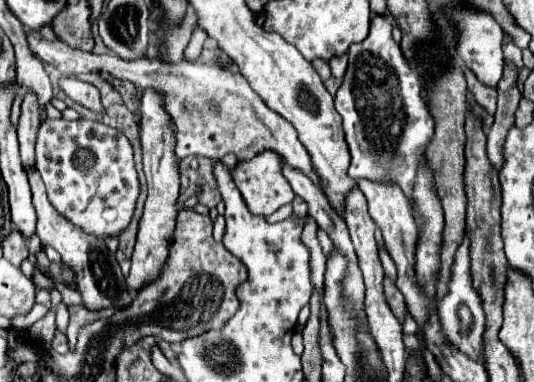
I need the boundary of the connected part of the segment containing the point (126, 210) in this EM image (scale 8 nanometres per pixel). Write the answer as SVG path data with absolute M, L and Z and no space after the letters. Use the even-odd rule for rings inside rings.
M46 119L40 125L36 141L36 171L56 211L84 233L100 239L118 237L130 225L140 195L140 183L132 145L118 129L86 119ZM100 135L108 137L112 145L102 147Z

